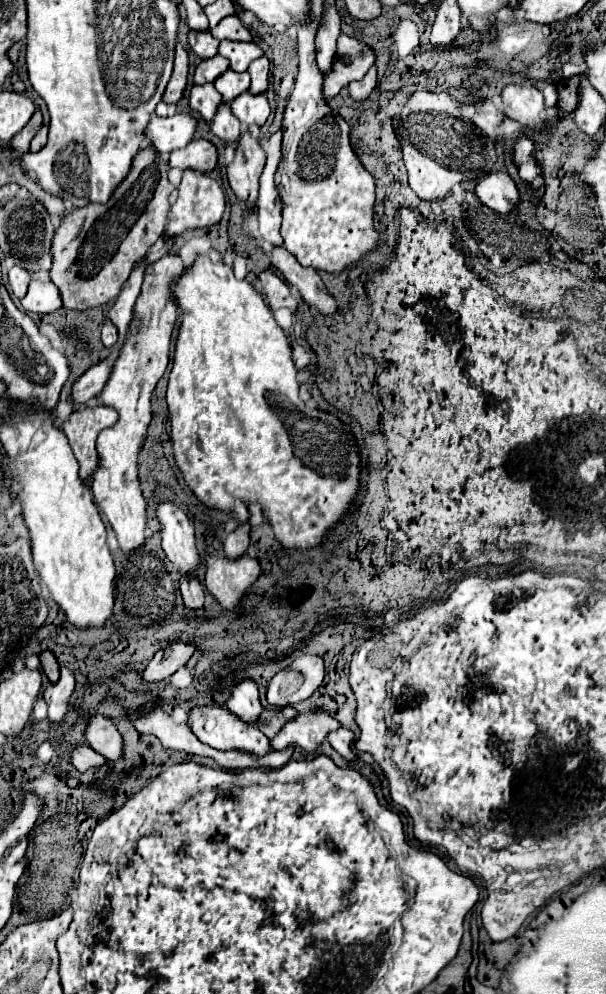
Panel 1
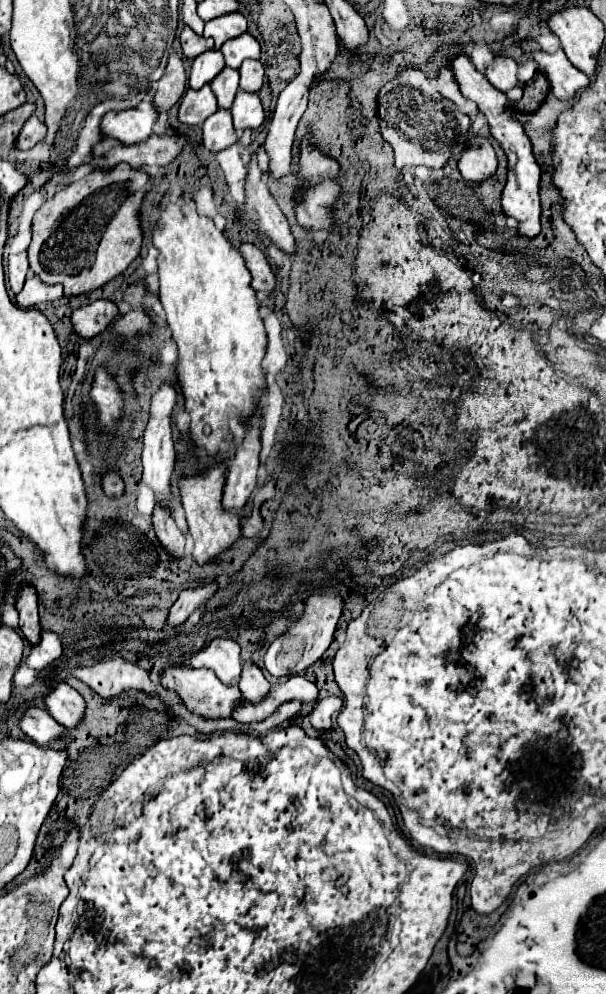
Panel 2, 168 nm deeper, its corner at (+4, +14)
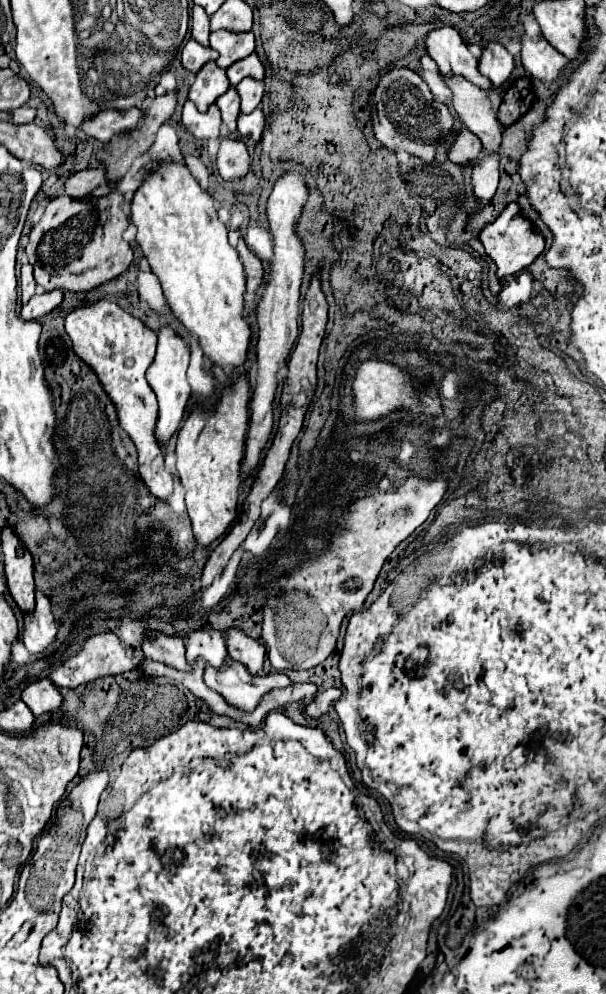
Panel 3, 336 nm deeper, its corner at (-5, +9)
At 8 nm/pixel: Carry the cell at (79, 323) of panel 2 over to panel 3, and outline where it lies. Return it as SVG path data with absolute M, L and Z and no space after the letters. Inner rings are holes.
M96 301L66 315L66 333L74 343L74 353L86 361L98 375L104 391L118 409L120 427L134 439L140 455L140 477L150 495L162 503L170 501L172 477L164 469L164 455L154 439L154 425L158 417L156 395L146 381L146 371L156 355L158 335L150 331L140 319L124 311L112 301ZM146 345L146 357L140 357Z

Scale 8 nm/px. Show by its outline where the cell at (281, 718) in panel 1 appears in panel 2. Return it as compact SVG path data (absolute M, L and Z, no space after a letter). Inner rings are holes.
M245 662L239 678L239 690L241 694L245 694L245 700L259 702L271 690L271 684L255 662Z

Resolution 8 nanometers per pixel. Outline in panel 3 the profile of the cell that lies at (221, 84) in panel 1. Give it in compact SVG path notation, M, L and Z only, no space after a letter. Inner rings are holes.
M230 87L224 95L220 95L216 99L216 105L222 113L222 121L228 125L228 129L234 133L236 131L236 117L238 117L238 91L234 91L234 87Z

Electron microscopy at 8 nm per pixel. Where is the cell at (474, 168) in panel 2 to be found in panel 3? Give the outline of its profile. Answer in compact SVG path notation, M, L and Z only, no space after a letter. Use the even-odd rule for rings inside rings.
M460 129L456 141L452 143L448 157L452 163L458 165L470 165L474 161L478 161L482 155L482 143L480 139L476 139L474 133L470 133L468 129Z

